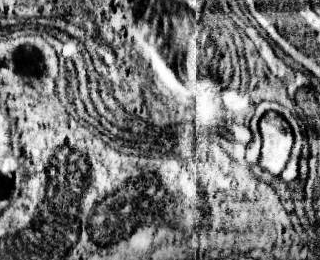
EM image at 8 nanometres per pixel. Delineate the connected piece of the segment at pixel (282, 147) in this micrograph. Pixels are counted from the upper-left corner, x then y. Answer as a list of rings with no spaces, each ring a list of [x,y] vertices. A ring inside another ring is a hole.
[[[268,111],[260,119],[260,131],[262,131],[262,141],[264,141],[260,167],[270,171],[272,175],[280,175],[290,159],[290,151],[294,145],[292,127],[282,115]]]

